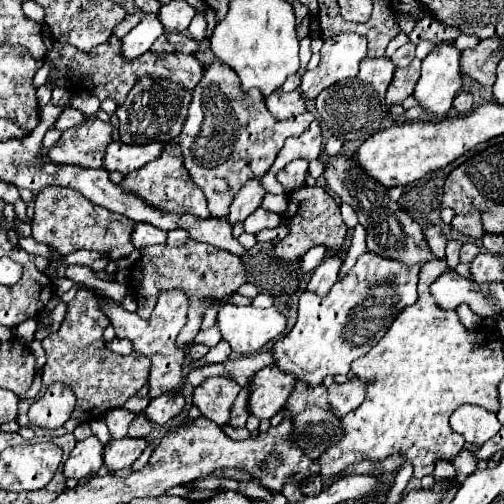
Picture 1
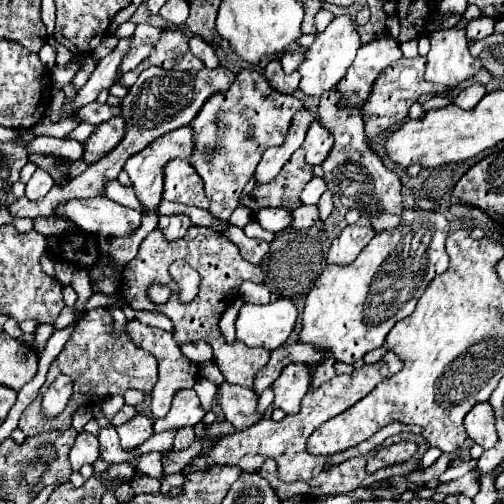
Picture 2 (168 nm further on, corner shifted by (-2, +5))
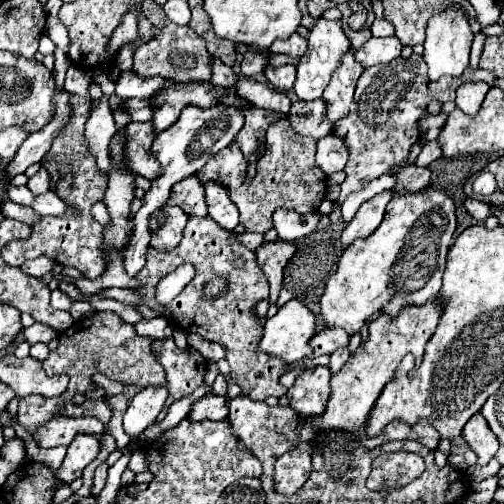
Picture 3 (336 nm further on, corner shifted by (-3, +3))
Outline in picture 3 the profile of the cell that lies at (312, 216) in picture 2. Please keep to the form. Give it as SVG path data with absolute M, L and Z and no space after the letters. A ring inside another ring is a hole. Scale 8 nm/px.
M411 55L409 59L393 59L387 65L375 65L363 71L363 75L357 81L355 89L355 99L349 115L341 119L335 127L335 135L343 139L345 147L349 149L349 161L345 165L347 179L341 183L341 195L335 201L335 207L341 207L345 197L353 191L363 189L369 185L373 179L381 177L384 173L390 173L394 167L399 170L393 176L397 179L395 187L391 193L417 193L423 191L431 185L431 171L428 168L417 167L416 165L403 165L409 157L411 145L419 139L417 131L417 121L425 115L427 103L431 99L437 101L455 101L455 91L467 81L485 81L493 85L495 77L483 69L469 69L465 75L451 79L451 77L441 77L439 81L429 81L427 77L427 67L423 57Z

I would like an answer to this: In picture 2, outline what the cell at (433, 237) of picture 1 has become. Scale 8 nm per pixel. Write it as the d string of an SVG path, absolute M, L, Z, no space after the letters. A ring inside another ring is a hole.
M406 207L400 225L376 233L348 265L328 265L306 297L300 341L328 349L336 359L354 363L364 353L382 347L390 329L408 317L428 283L448 269L444 241L450 223L436 211Z

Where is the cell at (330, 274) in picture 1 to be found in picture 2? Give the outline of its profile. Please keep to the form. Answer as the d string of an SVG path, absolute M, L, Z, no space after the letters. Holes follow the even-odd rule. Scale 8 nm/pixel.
M346 225L346 229L332 241L330 253L328 253L328 263L336 265L348 265L352 263L358 253L372 241L376 231L372 225Z

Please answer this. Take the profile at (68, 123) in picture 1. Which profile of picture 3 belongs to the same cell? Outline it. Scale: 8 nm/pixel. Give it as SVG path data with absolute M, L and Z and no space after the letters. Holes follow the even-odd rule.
M127 99L125 111L129 111L131 121L149 121L151 119L151 103L149 99Z

